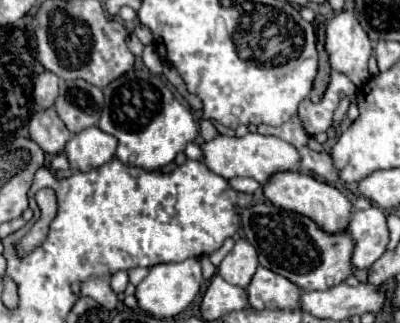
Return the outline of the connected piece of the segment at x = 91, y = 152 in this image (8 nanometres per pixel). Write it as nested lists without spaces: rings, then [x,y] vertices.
[[[85,128],[67,142],[65,154],[73,170],[87,172],[109,162],[115,156],[115,148],[117,148],[115,136],[105,134],[99,128]]]

